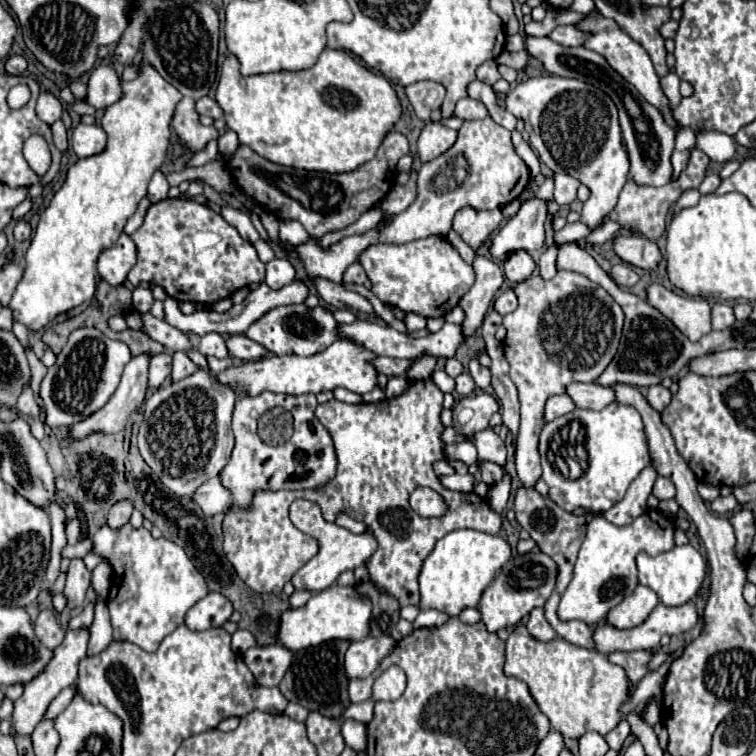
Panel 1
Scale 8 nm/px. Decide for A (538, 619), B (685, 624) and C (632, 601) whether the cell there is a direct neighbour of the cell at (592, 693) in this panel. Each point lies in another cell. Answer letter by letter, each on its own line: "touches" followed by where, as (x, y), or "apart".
A: touches (535, 637)
B: touches (600, 652)
C: apart

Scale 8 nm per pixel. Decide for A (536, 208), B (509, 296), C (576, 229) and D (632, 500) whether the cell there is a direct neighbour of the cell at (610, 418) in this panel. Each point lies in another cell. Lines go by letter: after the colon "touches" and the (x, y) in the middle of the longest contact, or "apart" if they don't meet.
A: apart
B: apart
C: apart
D: touches (628, 487)

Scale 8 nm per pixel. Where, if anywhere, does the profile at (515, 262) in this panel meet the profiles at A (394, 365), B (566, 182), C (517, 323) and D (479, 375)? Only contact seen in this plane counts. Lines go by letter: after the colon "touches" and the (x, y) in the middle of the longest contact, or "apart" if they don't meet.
A: apart
B: apart
C: touches (525, 279)
D: apart

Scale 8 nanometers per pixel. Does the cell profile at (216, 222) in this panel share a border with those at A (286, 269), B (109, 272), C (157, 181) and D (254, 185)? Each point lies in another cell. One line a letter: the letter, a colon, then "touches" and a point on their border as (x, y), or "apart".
A: touches (265, 272)
B: touches (135, 255)
C: touches (160, 200)
D: apart

